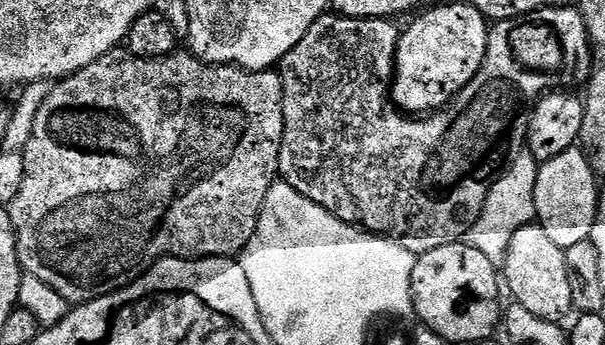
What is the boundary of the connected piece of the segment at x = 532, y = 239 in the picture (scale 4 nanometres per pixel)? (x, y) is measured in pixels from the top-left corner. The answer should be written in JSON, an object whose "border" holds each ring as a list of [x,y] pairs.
{"border":[[[538,223],[524,225],[515,231],[503,262],[503,285],[516,304],[527,307],[527,311],[539,319],[561,323],[568,313],[574,312],[565,251],[550,240]]]}

